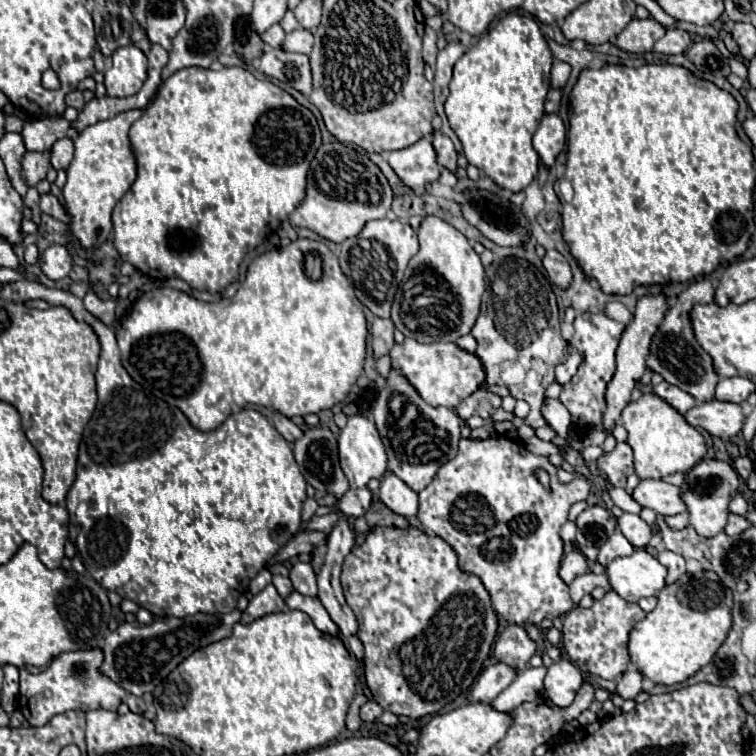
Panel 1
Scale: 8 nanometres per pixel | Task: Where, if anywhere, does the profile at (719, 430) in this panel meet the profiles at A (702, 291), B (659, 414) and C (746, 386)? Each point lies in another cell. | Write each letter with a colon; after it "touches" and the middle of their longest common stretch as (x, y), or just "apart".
A: touches (705, 401)
B: touches (691, 425)
C: touches (729, 401)

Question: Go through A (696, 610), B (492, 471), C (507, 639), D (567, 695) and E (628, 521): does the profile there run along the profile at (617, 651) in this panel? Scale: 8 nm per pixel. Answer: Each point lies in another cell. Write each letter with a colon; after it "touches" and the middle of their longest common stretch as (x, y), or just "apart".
A: touches (628, 639)
B: touches (568, 612)
C: apart
D: touches (575, 665)
E: apart

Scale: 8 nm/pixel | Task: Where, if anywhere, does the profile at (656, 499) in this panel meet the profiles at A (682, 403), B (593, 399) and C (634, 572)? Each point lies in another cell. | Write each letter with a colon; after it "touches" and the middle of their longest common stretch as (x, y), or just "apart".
A: apart
B: apart
C: apart

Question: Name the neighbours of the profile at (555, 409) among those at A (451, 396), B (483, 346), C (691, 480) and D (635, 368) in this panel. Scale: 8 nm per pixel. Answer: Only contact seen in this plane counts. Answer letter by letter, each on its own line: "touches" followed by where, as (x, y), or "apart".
A: apart
B: touches (542, 414)
C: apart
D: apart

